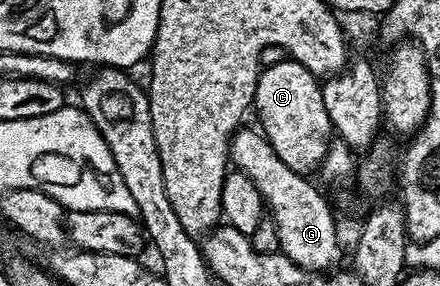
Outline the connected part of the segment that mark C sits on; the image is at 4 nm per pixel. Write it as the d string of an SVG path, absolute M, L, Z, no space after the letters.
M295 60L262 68L257 79L255 114L261 120L260 132L271 143L275 155L302 175L316 174L325 162L331 140L331 126L318 78Z

